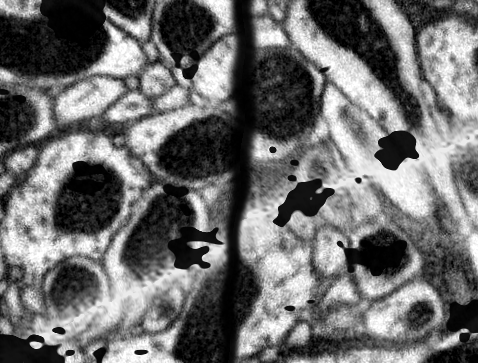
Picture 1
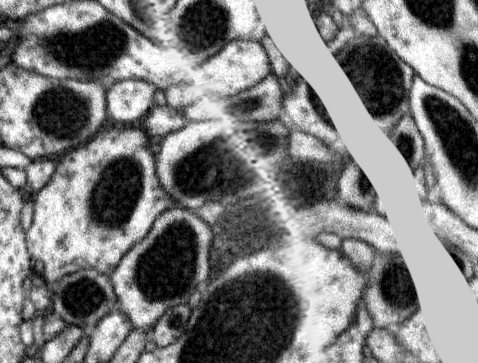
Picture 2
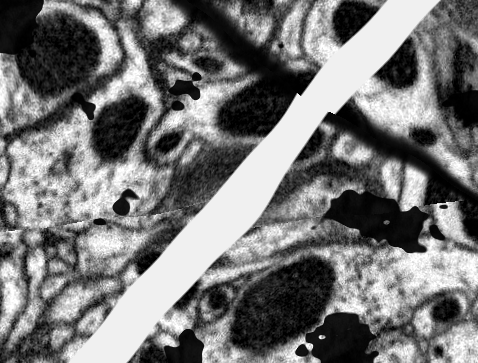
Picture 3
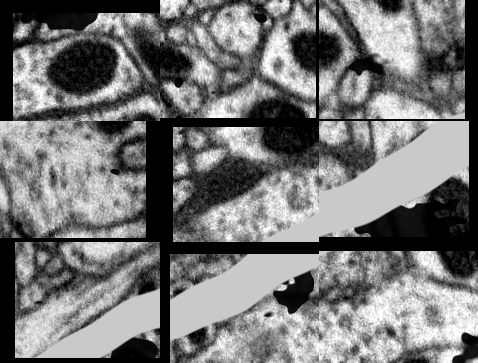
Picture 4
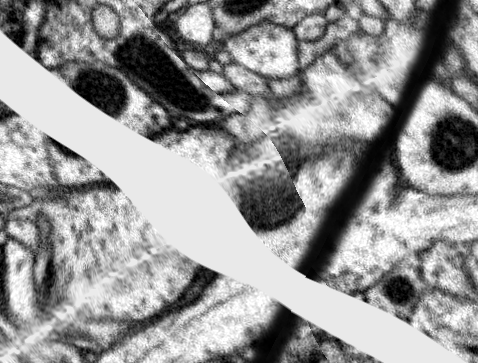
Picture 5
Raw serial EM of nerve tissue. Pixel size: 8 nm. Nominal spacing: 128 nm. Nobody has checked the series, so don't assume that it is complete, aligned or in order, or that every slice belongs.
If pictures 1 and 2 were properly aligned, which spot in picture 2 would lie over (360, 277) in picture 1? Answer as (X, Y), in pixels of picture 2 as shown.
(383, 295)

